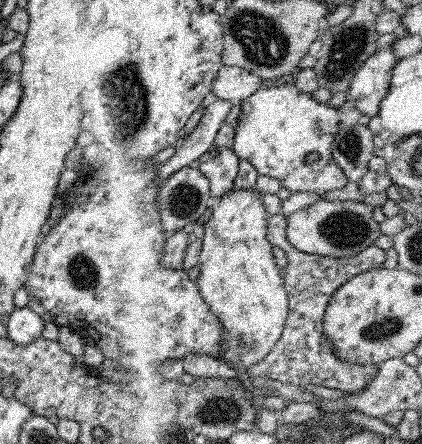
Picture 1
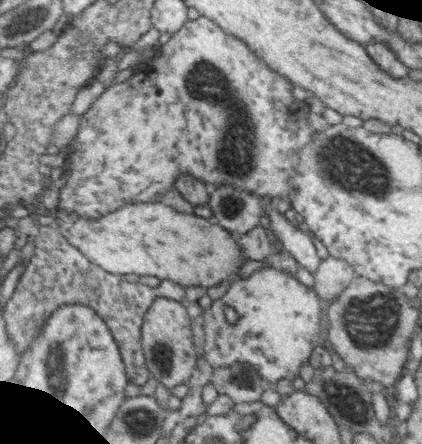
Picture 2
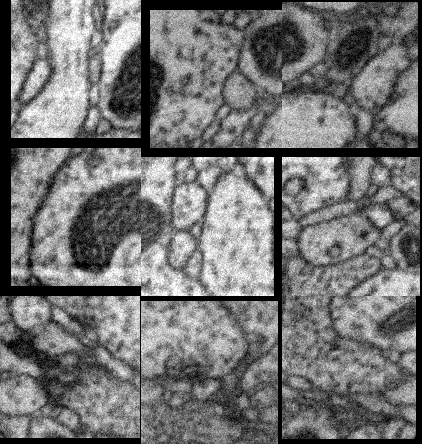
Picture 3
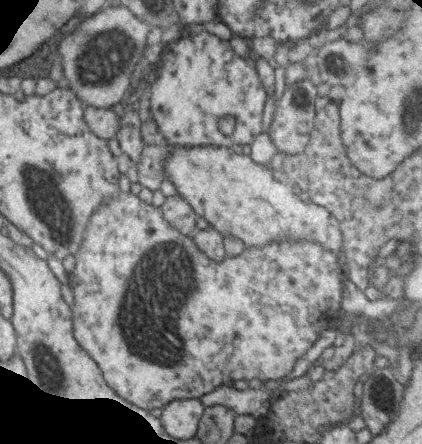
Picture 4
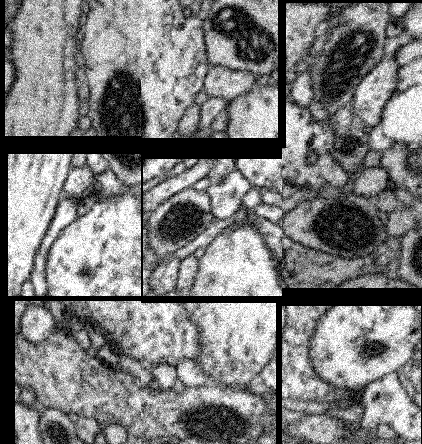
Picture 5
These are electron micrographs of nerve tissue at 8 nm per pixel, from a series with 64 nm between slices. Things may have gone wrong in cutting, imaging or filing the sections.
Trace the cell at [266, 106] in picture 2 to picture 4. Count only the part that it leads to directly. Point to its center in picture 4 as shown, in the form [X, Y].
[158, 317]

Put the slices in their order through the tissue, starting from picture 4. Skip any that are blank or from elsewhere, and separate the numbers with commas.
4, 3, 2, 1, 5

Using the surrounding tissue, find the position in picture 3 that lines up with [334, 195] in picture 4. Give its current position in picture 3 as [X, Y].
[298, 300]

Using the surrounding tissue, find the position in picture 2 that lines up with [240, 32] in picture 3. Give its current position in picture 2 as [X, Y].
[397, 291]

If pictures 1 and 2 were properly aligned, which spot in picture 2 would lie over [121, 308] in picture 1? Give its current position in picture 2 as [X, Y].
[159, 108]

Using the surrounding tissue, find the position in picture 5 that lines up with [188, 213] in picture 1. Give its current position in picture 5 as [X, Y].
[189, 231]

